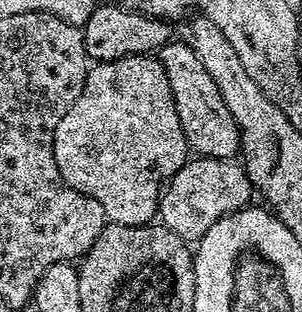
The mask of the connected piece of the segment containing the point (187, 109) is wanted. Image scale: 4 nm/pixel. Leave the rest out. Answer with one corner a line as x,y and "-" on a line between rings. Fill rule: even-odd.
169,42
160,49
158,59
170,78
170,90
176,99
178,118
182,122
189,149
200,156
215,156
217,160
235,157
241,151
240,130
219,93
218,86
199,61
188,42

